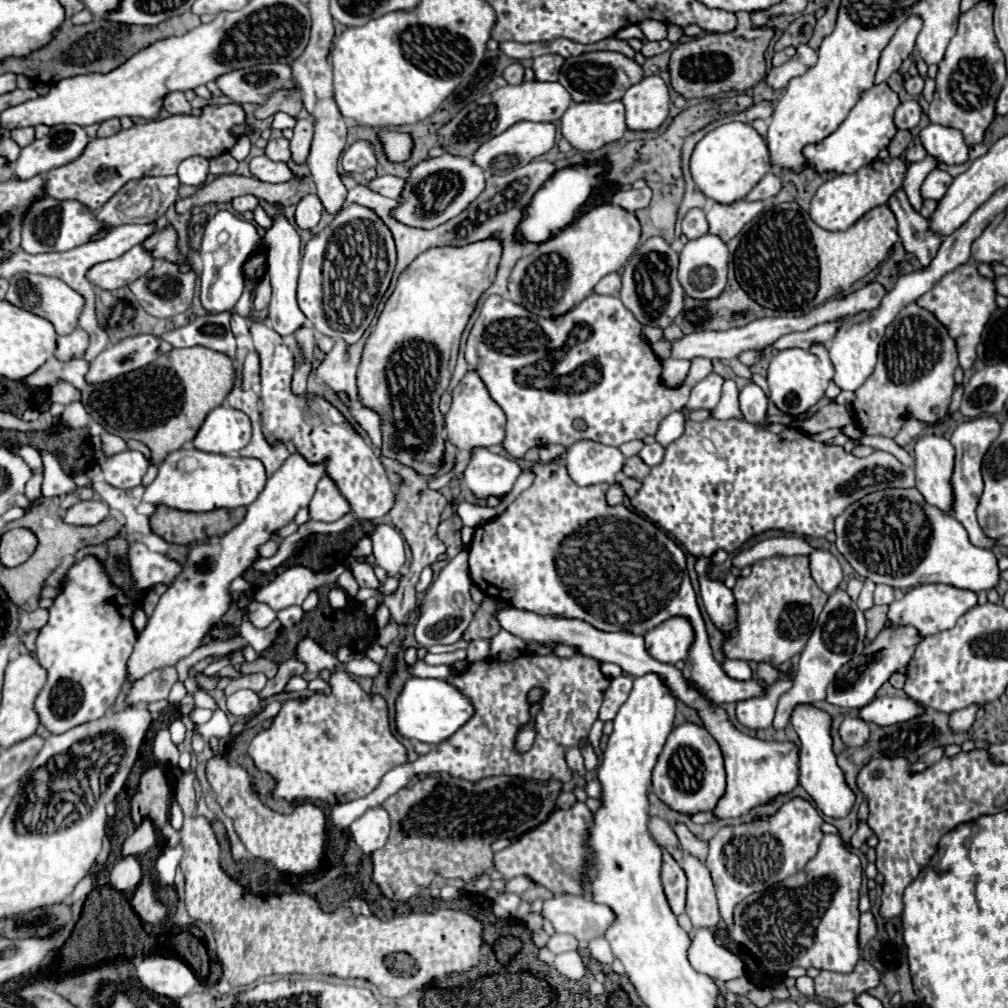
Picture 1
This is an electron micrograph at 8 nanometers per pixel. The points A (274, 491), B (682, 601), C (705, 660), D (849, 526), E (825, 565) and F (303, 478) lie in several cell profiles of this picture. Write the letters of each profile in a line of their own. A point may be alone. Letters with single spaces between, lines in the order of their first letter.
A F
B C
D
E

